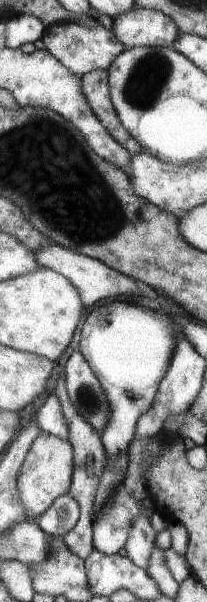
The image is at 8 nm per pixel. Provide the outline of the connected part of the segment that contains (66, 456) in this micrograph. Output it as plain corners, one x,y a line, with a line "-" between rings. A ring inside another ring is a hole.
41,432
26,455
21,472
17,474
19,500
29,518
35,520
55,502
55,498
68,494
74,478
74,468
74,445
69,440
63,440
61,436

